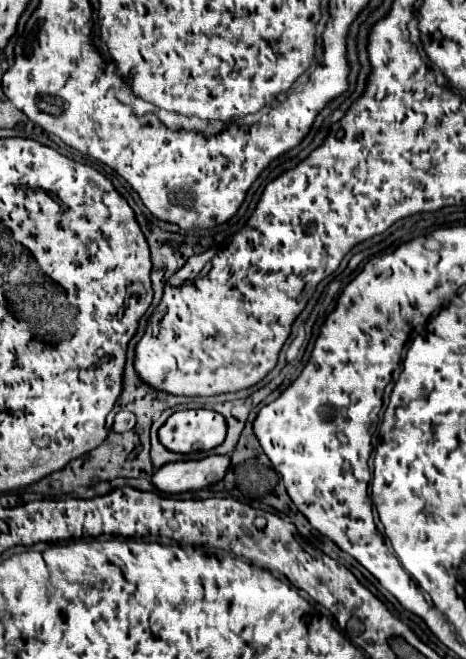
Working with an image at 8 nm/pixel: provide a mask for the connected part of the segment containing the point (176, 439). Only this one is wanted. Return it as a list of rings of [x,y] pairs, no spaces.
[[[210,410],[174,412],[158,430],[160,444],[170,452],[190,454],[196,444],[212,450],[224,442],[224,418]]]

